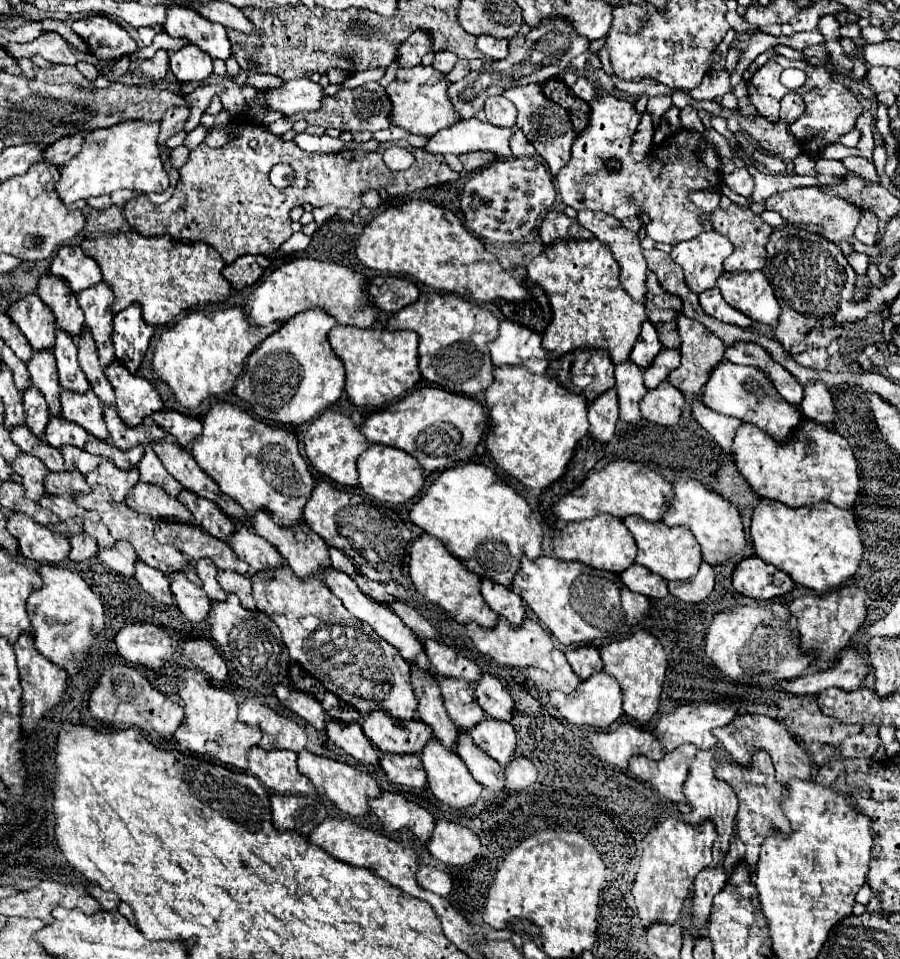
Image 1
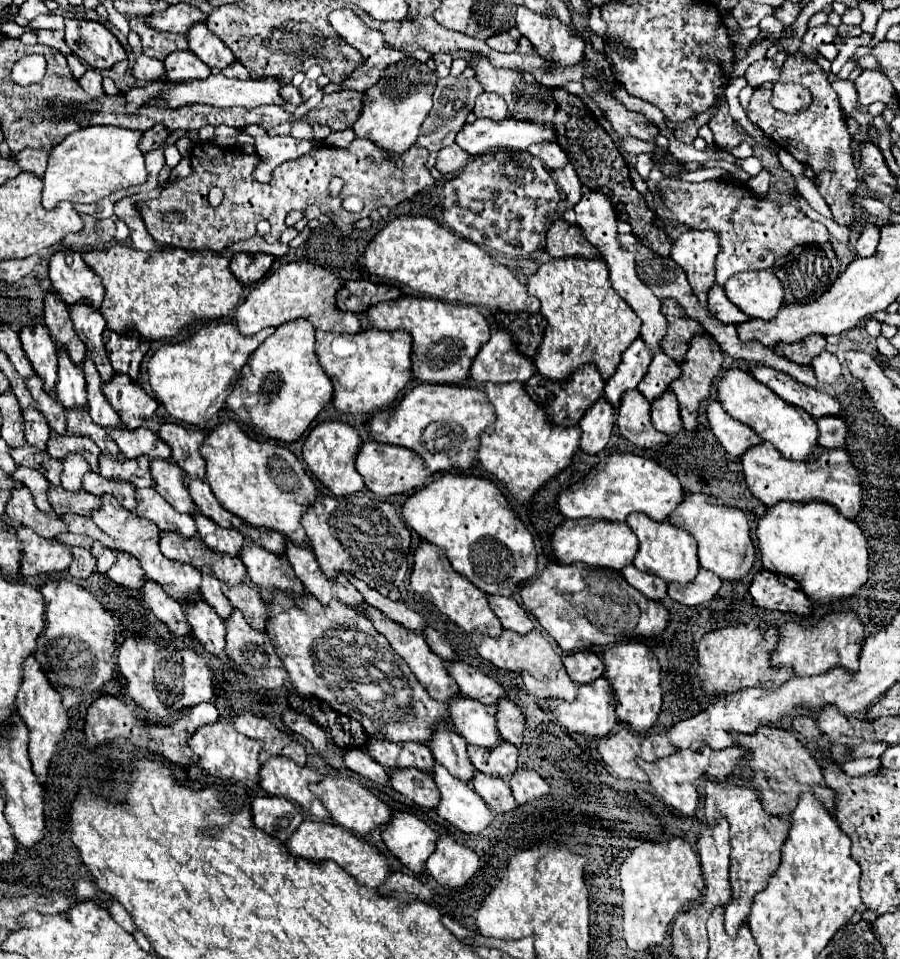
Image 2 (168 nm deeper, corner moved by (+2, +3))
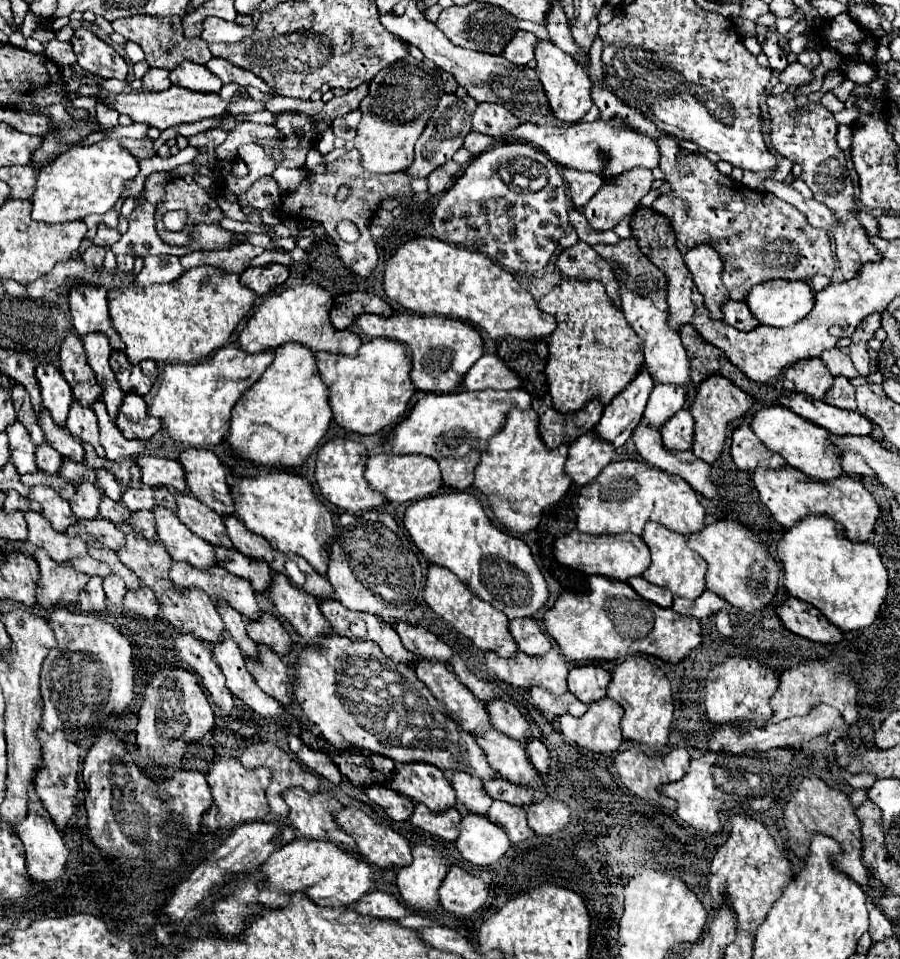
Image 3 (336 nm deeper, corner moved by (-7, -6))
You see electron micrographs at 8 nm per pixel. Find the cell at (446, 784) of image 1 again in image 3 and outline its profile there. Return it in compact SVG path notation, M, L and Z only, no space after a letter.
M464 815L456 847L468 863L476 867L490 867L506 855L510 839L506 839L506 833L500 827L494 827L494 823L486 817Z

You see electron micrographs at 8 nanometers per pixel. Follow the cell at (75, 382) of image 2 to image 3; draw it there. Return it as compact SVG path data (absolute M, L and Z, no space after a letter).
M72 403L70 407L70 417L68 417L68 425L66 429L80 441L80 443L90 443L98 457L104 457L104 451L98 443L98 421L92 409L82 407L80 403Z

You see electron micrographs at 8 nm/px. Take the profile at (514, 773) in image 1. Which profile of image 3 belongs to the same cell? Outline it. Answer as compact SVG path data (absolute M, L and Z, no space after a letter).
M544 797L534 803L534 807L528 807L526 815L530 829L536 835L556 835L570 821L570 809L552 797Z

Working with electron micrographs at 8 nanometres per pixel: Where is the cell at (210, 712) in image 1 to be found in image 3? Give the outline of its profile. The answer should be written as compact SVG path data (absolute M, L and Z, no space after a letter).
M224 755L222 759L210 763L210 771L206 775L208 779L208 785L210 785L210 791L212 791L212 797L214 797L214 815L212 811L204 817L204 825L218 833L222 829L236 829L240 827L242 823L248 823L248 821L262 821L270 807L268 807L268 801L266 801L266 789L270 785L270 769L266 767L258 767L258 769L246 769L242 767L242 763L230 755Z

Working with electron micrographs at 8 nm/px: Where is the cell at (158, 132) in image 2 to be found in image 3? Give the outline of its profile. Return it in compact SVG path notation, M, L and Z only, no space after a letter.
M120 139L122 147L126 147L126 151L130 151L130 155L134 155L136 159L150 159L154 157L154 149L152 149L152 139Z

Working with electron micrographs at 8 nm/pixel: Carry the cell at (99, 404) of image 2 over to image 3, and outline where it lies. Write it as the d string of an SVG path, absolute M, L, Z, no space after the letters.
M102 399L98 403L94 403L94 413L98 417L98 427L100 427L100 445L106 451L106 459L110 461L122 461L122 459L138 459L140 455L144 455L146 443L140 439L126 439L116 423L112 423L110 415L106 415L106 407L102 403Z

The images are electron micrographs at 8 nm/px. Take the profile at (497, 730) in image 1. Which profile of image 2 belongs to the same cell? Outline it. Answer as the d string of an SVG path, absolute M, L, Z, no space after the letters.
M499 740L499 744L493 748L469 744L467 750L473 766L485 774L497 774L499 778L509 778L517 770L517 756L519 756L517 746L507 740Z

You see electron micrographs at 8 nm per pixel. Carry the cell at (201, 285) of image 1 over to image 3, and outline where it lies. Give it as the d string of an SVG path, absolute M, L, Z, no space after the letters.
M194 267L188 269L176 283L154 285L154 287L136 287L134 283L124 289L114 289L108 293L110 317L126 343L126 355L130 363L140 363L152 359L154 363L198 363L216 349L224 347L240 323L254 307L254 293L240 283L238 273L222 273L216 267Z

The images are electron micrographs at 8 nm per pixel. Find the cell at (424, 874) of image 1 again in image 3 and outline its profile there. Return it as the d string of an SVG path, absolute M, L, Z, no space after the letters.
M372 891L358 899L354 905L350 905L360 915L376 917L376 919L398 919L408 915L408 909L392 895L382 893L382 891Z

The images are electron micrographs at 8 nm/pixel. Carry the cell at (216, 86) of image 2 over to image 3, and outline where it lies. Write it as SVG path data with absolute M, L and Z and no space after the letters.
M170 87L166 91L158 91L158 93L150 93L150 91L130 91L130 93L120 93L116 97L98 97L100 103L116 109L118 113L126 113L132 121L138 123L146 123L152 125L156 129L168 129L168 127L176 127L180 123L190 123L190 121L200 121L204 117L212 117L212 115L220 115L226 111L230 101L220 99L216 93L198 93L198 91L186 91L184 87Z

